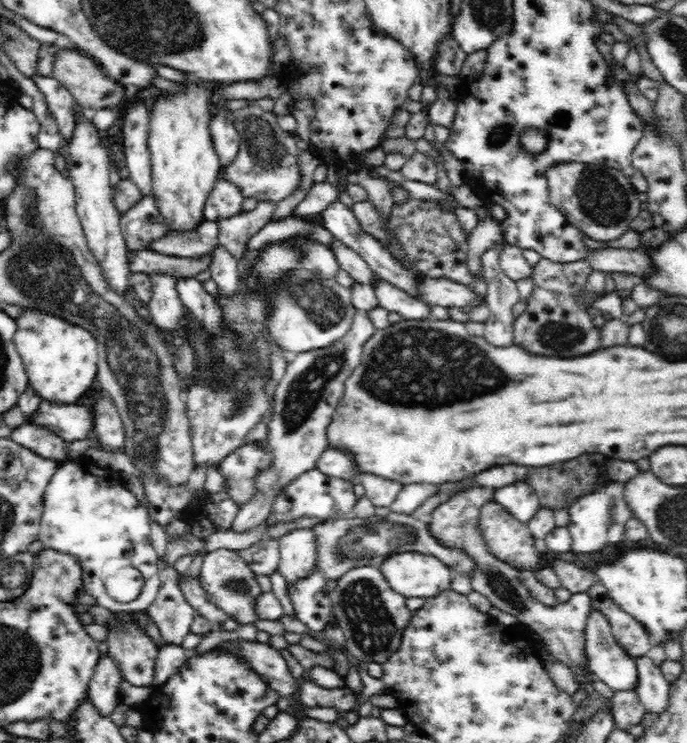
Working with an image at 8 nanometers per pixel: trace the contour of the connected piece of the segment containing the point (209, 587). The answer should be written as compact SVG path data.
M214 550L203 554L202 568L198 577L201 587L210 594L213 602L226 612L230 618L238 621L240 626L256 624L260 617L254 611L254 599L262 594L256 574L240 557L239 552L232 550Z

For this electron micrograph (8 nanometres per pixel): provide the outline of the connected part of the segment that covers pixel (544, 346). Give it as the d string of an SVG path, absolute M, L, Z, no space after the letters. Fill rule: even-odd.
M541 258L532 268L534 287L530 302L513 324L514 343L530 353L557 357L577 357L601 349L601 327L595 324L592 314L588 314L588 304L594 302L598 294L584 294L586 276L592 271L590 258L571 263Z

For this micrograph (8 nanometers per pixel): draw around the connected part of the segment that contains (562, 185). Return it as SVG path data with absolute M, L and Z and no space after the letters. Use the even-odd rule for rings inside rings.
M561 161L547 170L551 201L586 236L598 242L616 240L629 228L630 221L643 212L643 200L624 173L606 165L581 161Z

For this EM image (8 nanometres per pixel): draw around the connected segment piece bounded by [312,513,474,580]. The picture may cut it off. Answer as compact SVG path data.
M397 513L382 518L372 515L368 518L346 516L340 519L324 521L314 525L314 537L317 541L317 558L319 569L329 580L338 580L352 568L357 568L363 563L380 566L389 558L390 554L402 552L420 552L438 557L452 570L452 574L469 578L470 570L474 568L472 559L463 551L449 550L442 547L431 535L427 523L410 515Z

